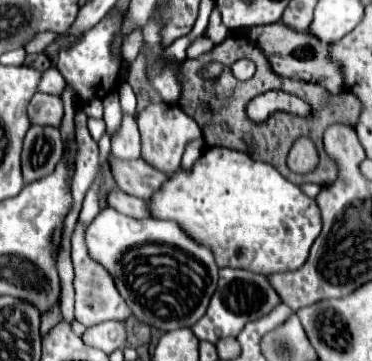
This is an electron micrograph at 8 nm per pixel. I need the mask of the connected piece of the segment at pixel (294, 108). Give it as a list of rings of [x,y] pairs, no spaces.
[[[282,90],[268,91],[255,97],[247,105],[247,115],[253,121],[265,121],[275,111],[287,111],[287,113],[295,113],[295,115],[307,115],[309,113],[305,101],[301,101],[301,99],[297,99],[297,96]]]

